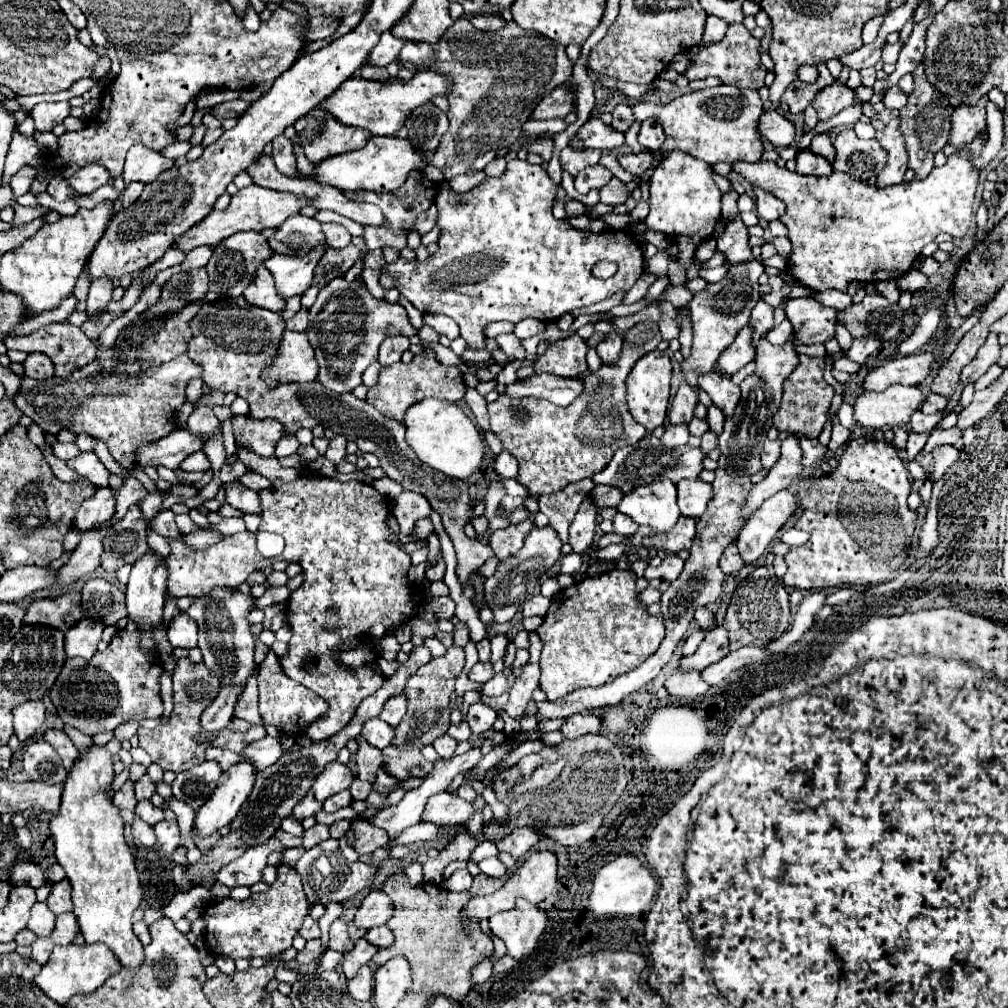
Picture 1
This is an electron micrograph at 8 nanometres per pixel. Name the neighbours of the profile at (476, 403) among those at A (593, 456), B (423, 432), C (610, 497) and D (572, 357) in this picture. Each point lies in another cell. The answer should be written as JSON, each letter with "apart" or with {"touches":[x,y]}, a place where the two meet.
{"A":{"touches":[488,416]},"B":{"touches":[477,426]},"C":"apart","D":"apart"}

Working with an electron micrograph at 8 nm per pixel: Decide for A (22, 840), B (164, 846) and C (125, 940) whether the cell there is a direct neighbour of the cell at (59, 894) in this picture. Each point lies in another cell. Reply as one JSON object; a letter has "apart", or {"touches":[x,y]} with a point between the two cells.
{"A":"apart","B":"apart","C":{"touches":[70,893]}}

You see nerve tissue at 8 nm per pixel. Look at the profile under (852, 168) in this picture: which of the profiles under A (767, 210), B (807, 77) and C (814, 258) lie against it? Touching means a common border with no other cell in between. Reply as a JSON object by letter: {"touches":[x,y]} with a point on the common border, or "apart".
{"A":"apart","B":"apart","C":{"touches":[850,174]}}

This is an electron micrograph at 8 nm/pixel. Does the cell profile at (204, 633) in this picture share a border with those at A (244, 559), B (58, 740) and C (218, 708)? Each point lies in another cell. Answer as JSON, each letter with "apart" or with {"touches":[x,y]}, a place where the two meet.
{"A":{"touches":[214,587]},"B":"apart","C":{"touches":[232,685]}}

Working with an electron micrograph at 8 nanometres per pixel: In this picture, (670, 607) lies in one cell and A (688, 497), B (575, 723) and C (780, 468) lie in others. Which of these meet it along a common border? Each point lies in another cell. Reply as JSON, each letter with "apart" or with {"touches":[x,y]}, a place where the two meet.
{"A":{"touches":[707,502]},"B":{"touches":[580,712]},"C":{"touches":[743,505]}}

